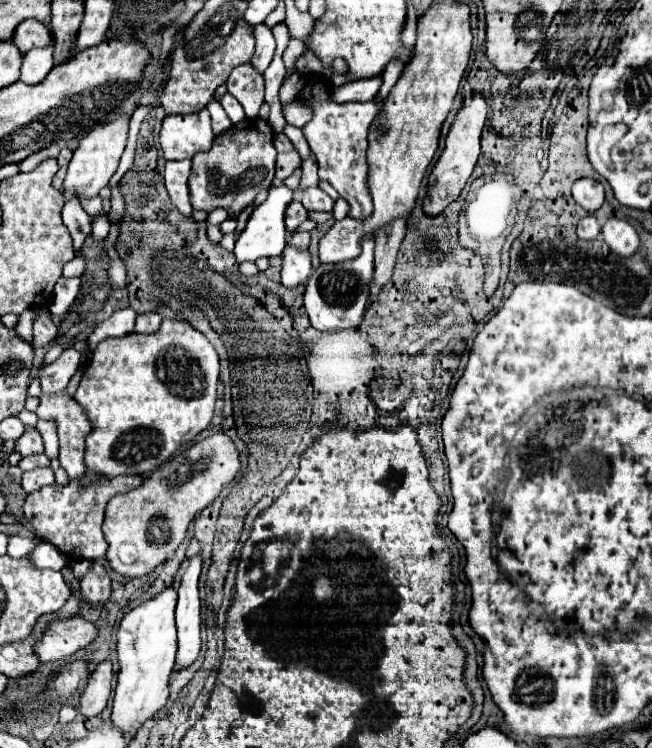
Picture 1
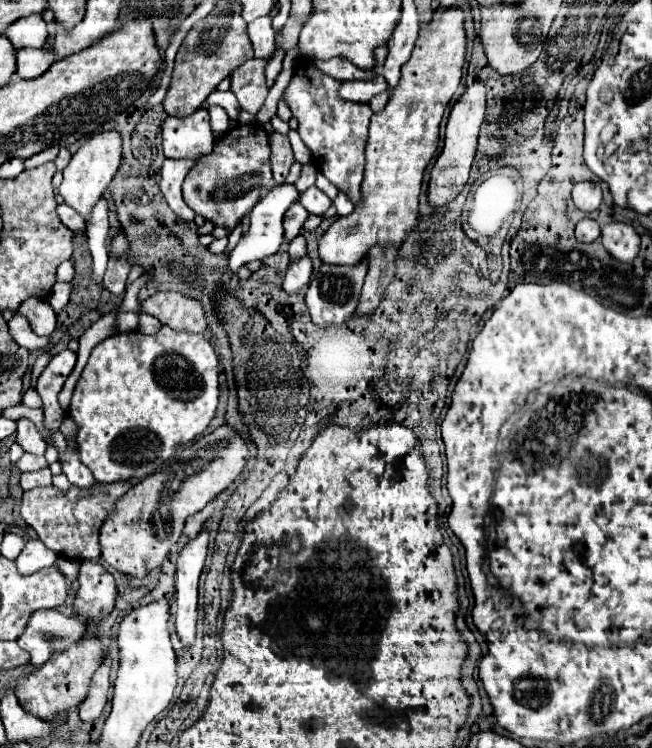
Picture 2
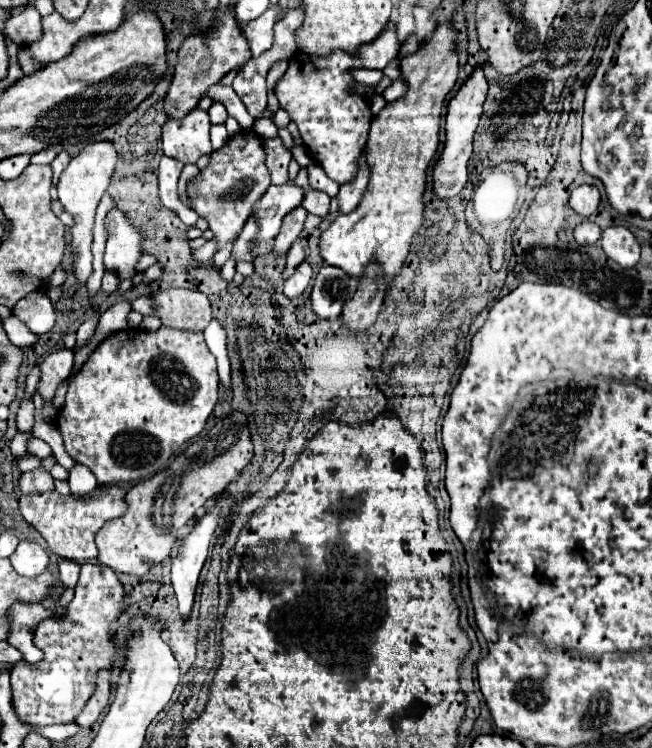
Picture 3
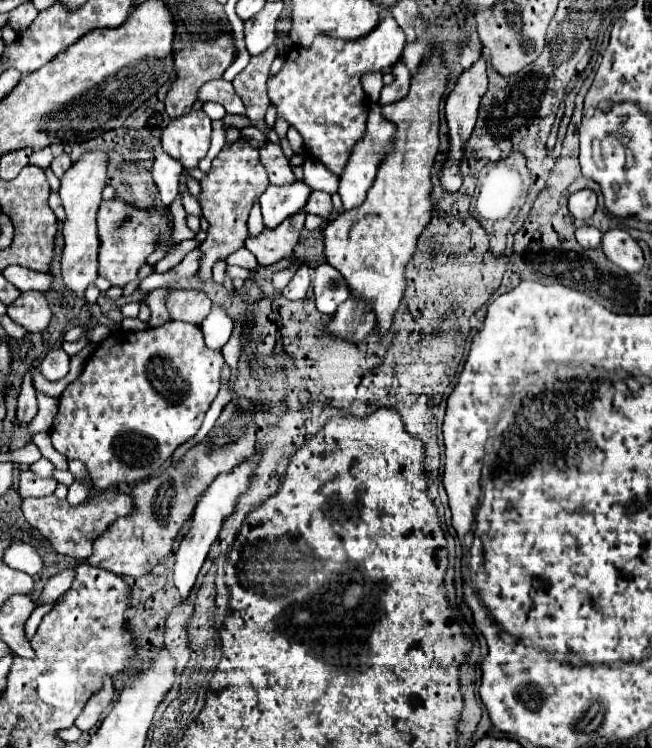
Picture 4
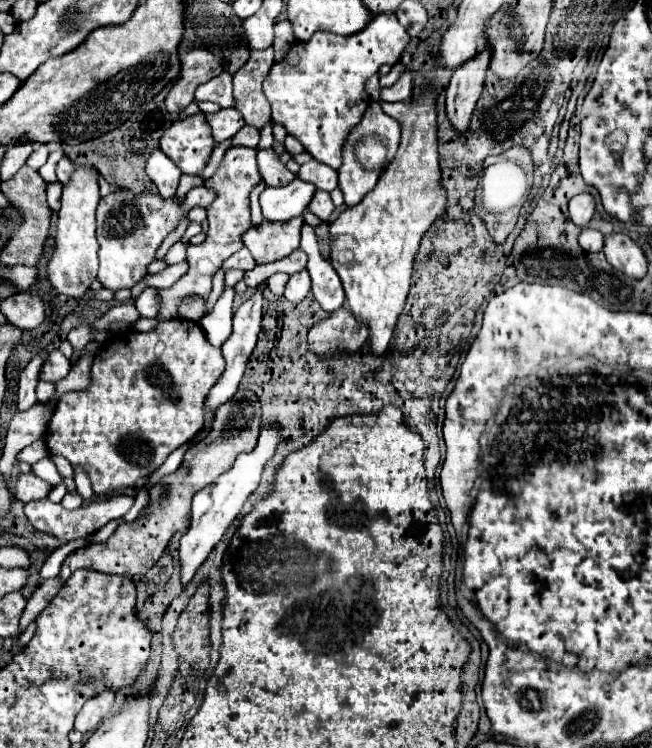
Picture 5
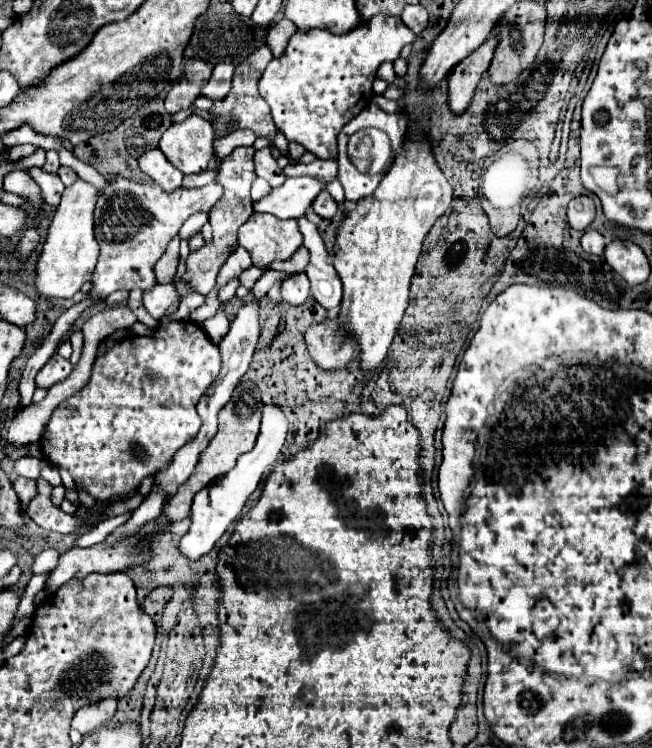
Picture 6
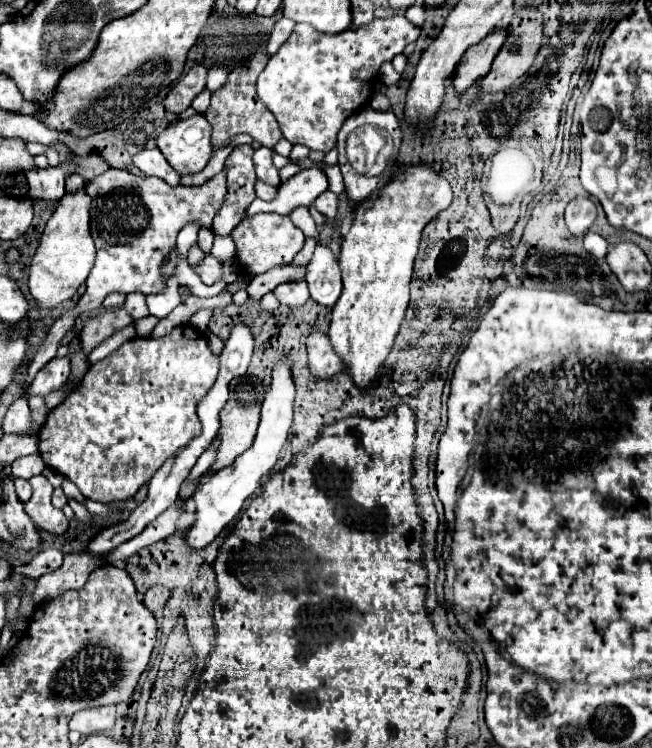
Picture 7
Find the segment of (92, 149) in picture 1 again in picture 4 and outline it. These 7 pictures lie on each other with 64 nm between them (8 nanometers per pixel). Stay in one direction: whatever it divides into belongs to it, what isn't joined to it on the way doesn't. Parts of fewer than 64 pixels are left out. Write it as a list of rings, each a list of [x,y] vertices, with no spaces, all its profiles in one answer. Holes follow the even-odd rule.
[[[88,152],[60,180],[60,198],[66,212],[66,220],[62,224],[64,250],[62,250],[62,282],[64,288],[84,298],[86,288],[98,276],[98,234],[96,234],[96,212],[102,202],[102,188],[106,186],[106,164],[108,158],[104,152]]]

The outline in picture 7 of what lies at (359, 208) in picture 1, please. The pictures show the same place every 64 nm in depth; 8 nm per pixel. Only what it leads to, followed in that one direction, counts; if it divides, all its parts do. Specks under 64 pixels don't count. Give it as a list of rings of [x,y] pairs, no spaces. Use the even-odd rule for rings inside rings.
[[[404,16],[376,20],[376,28],[366,24],[338,34],[322,34],[310,24],[296,24],[290,38],[270,56],[258,76],[258,96],[276,116],[290,144],[330,152],[344,120],[362,110],[372,98],[374,90],[362,86],[374,84],[380,66],[400,54],[406,44],[416,42],[418,36],[420,28]]]

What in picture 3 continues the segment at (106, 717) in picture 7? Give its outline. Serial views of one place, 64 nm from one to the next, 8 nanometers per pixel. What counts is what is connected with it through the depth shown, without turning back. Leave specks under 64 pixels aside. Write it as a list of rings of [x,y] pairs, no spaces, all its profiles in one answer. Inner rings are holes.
[[[102,670],[98,674],[98,688],[96,692],[92,694],[92,698],[86,702],[84,710],[80,712],[80,716],[76,718],[76,724],[82,726],[82,728],[90,728],[98,716],[102,714],[102,710],[108,706],[110,702],[110,672],[108,670]]]

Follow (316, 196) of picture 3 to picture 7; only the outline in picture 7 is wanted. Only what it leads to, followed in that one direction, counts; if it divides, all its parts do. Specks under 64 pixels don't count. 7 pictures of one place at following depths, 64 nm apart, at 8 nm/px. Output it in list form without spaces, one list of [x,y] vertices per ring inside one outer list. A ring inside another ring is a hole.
[[[326,190],[324,194],[320,194],[316,198],[316,202],[314,202],[314,208],[318,212],[322,212],[330,220],[336,216],[336,206],[338,206],[338,196],[334,192],[330,192],[330,190]]]

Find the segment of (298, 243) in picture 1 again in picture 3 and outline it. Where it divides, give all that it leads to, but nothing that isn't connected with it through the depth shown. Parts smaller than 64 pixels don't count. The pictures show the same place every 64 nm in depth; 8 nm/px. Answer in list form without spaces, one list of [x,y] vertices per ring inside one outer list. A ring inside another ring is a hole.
[[[296,240],[296,242],[292,244],[288,256],[286,256],[286,268],[284,268],[284,272],[282,272],[282,280],[288,280],[302,262],[304,262],[304,248],[302,248],[302,244]]]

